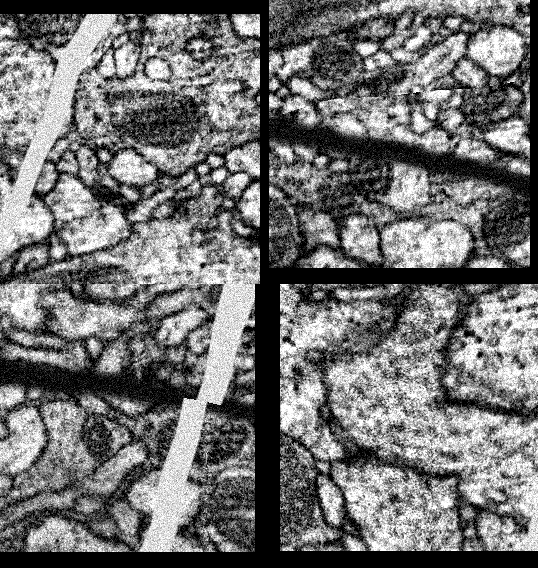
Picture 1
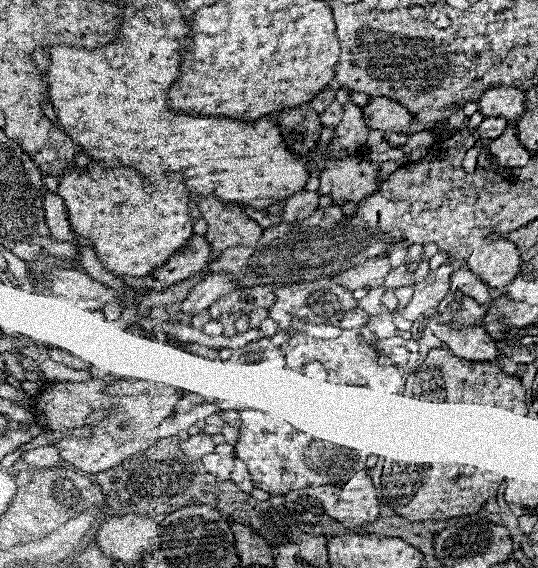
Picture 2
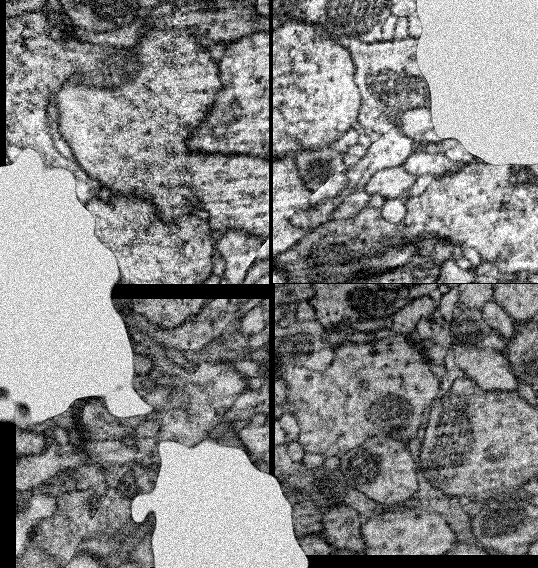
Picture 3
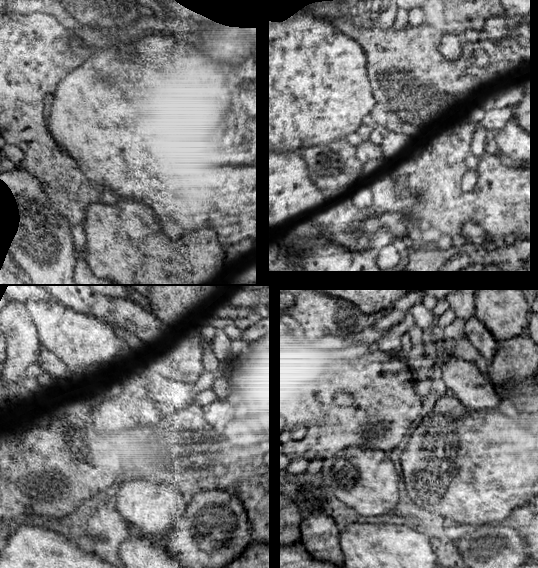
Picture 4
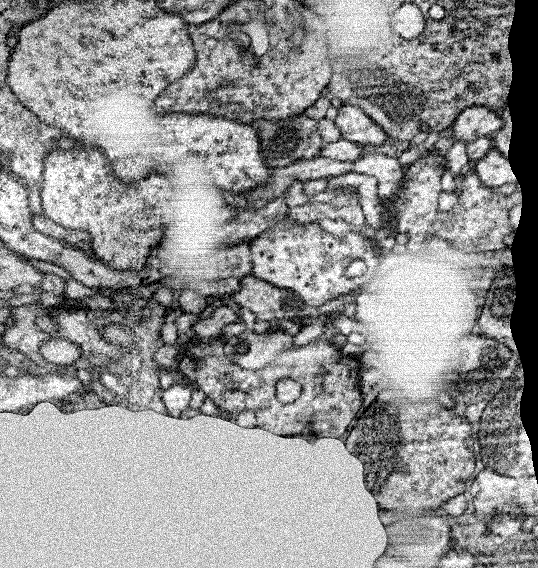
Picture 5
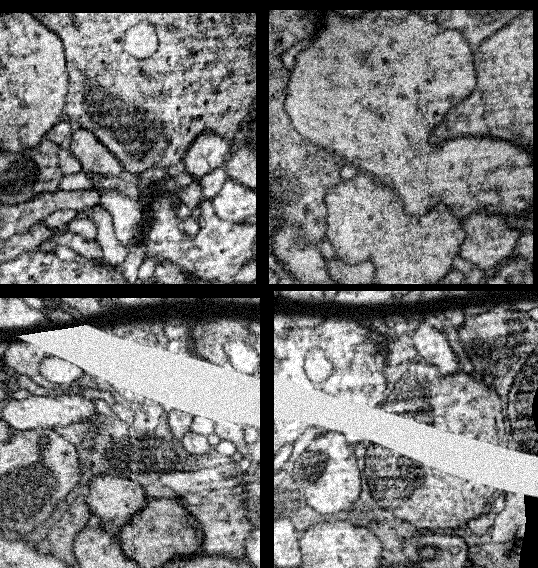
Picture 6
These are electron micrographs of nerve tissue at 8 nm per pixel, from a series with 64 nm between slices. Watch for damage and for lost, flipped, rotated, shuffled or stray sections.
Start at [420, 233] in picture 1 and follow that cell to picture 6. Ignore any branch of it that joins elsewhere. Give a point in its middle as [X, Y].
[338, 556]

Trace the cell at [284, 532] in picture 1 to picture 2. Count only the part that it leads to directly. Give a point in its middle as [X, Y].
[4, 195]

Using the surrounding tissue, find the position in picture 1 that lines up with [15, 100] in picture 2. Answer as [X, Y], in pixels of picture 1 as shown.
[285, 400]

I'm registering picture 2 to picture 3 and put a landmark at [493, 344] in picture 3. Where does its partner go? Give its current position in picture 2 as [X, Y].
[468, 314]

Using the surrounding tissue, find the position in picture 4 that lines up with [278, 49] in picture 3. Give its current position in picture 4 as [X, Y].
[288, 41]

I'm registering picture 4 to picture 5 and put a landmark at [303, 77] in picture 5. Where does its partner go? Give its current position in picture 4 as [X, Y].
[345, 106]

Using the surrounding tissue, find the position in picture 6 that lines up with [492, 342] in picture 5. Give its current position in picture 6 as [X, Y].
[519, 314]

